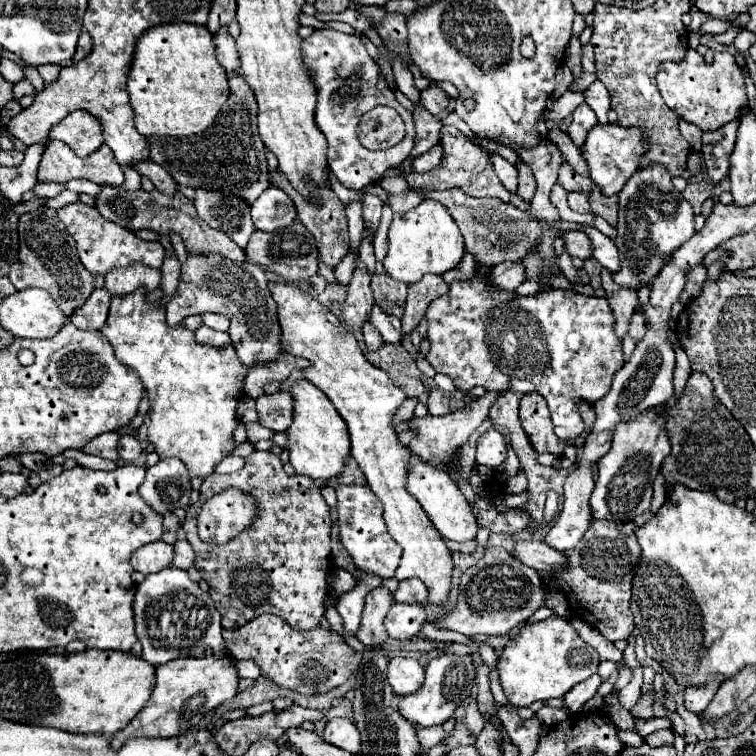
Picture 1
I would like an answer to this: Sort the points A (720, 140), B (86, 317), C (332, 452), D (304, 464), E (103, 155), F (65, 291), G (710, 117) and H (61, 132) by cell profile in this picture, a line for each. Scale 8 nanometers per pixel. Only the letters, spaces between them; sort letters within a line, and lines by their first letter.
A
B
C D
E
F
G
H

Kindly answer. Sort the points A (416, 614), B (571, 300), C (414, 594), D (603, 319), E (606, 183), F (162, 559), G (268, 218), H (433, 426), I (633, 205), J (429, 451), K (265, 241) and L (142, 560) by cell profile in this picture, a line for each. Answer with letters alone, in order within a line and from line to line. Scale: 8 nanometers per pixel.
A
B D
C
E
F L
G
H J
I
K

